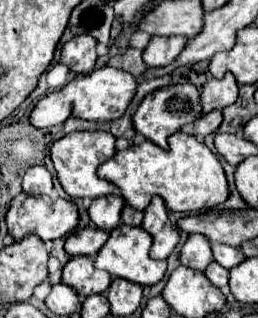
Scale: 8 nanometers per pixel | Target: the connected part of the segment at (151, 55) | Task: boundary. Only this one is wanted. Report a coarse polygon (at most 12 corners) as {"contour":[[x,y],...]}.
{"contour":[[152,37],[144,49],[148,67],[166,67],[186,47],[186,37]]}

